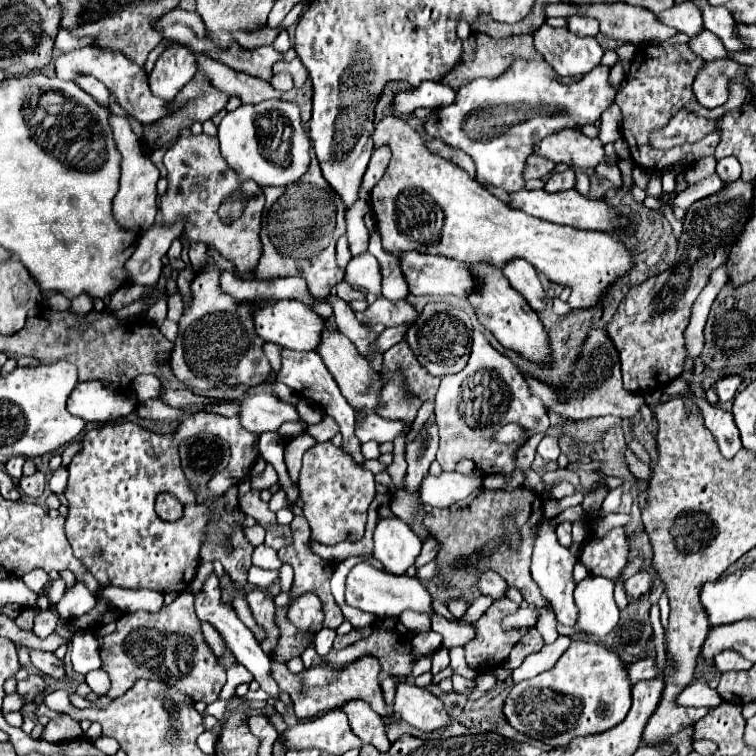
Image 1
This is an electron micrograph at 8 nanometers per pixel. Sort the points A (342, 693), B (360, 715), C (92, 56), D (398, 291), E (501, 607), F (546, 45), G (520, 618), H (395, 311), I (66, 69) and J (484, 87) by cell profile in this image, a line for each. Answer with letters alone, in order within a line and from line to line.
A
B
C I
D
E
F
G
H
J

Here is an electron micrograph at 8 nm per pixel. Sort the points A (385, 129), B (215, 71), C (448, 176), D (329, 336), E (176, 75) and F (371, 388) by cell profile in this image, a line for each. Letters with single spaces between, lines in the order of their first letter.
A C
B
D F
E

